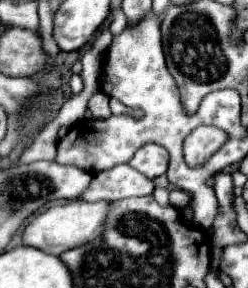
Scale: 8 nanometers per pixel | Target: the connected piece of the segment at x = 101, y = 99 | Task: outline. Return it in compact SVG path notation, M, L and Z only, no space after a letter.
M99 91L95 97L89 99L89 109L93 111L93 117L95 119L107 119L107 117L111 117L109 97L103 91Z

